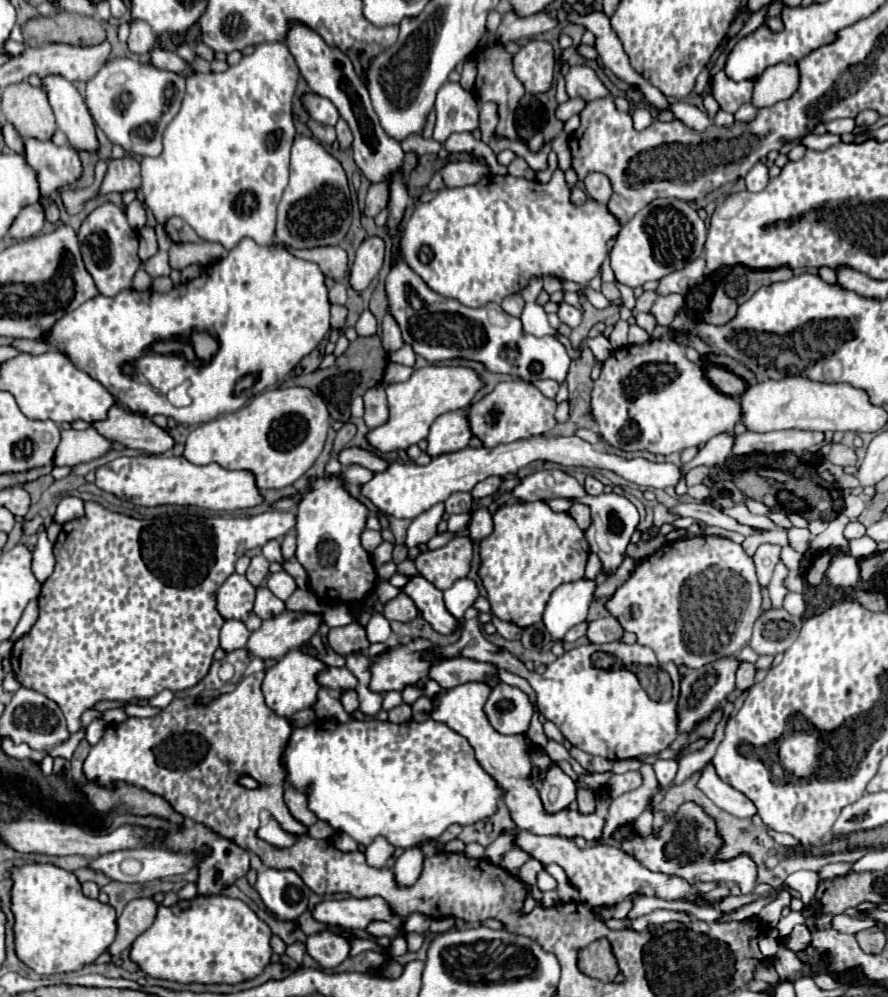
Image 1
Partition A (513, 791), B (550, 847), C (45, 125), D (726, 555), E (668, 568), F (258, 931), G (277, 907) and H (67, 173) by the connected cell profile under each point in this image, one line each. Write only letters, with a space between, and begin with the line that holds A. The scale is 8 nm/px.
A
B
C
D E
F
G
H

